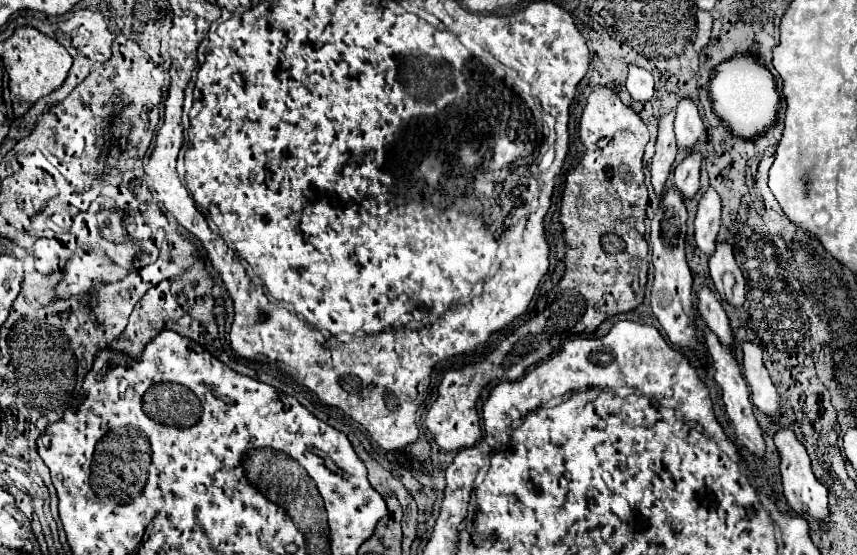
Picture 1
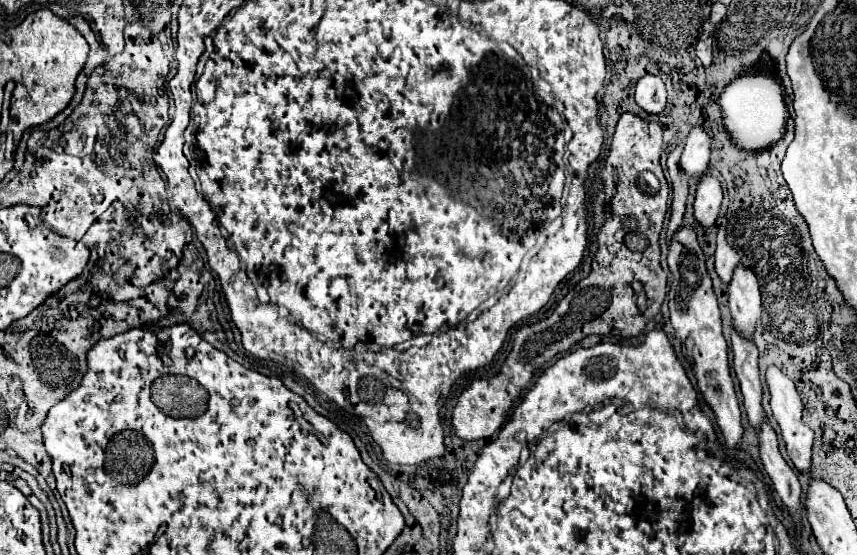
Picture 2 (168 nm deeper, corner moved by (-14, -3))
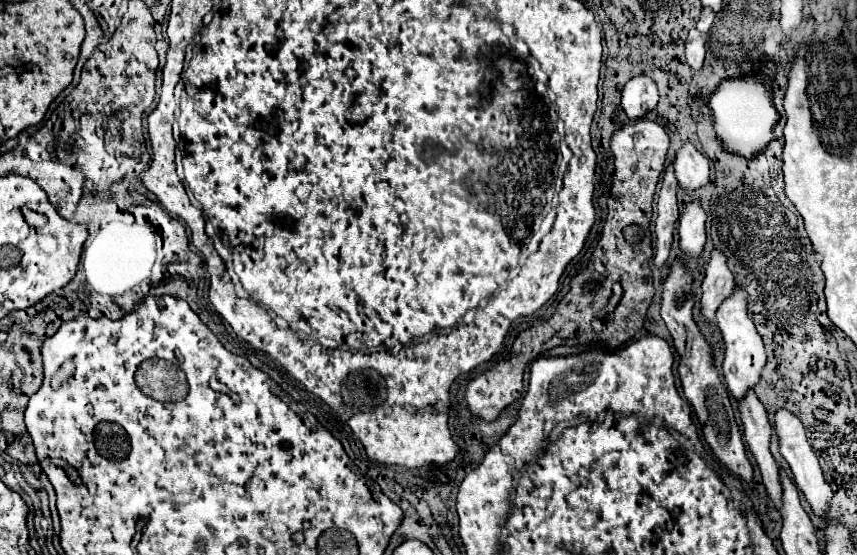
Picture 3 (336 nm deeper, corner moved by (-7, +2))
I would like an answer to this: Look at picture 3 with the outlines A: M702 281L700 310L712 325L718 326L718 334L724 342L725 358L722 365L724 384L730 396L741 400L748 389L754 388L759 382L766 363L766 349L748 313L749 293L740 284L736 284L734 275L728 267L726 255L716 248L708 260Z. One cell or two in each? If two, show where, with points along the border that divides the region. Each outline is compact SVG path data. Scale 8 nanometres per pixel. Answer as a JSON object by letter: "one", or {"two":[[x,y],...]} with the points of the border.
{"A":{"two":[[736,284],[716,309],[715,324]]}}

